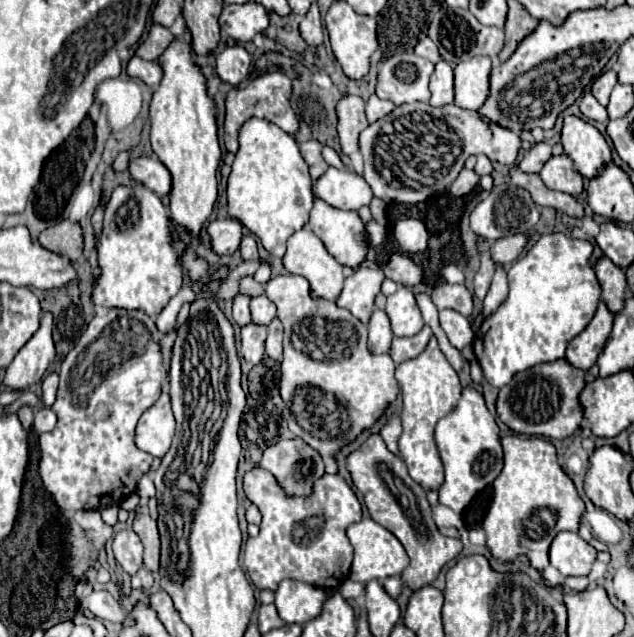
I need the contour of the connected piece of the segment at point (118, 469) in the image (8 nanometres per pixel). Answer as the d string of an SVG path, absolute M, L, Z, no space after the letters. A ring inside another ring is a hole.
M109 309L93 317L79 343L63 359L57 401L51 407L57 415L57 425L53 431L39 435L39 475L61 509L101 509L105 505L117 505L137 489L141 475L149 473L153 457L135 447L133 435L141 413L159 399L161 383L167 377L159 337L161 333L147 313Z

